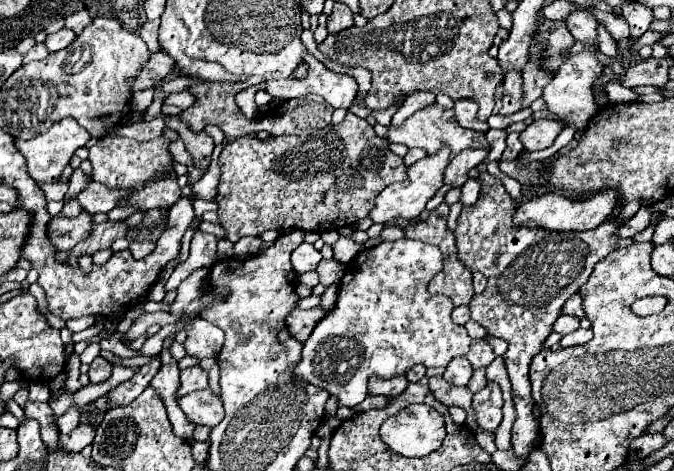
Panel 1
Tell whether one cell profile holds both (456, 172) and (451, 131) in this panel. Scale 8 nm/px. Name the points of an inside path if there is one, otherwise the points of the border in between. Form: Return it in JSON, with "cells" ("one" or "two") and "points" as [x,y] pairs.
{"cells":"two","points":[[451,158],[457,156],[457,154],[461,152],[461,150],[466,150],[467,148],[479,149],[482,148],[484,145]]}

